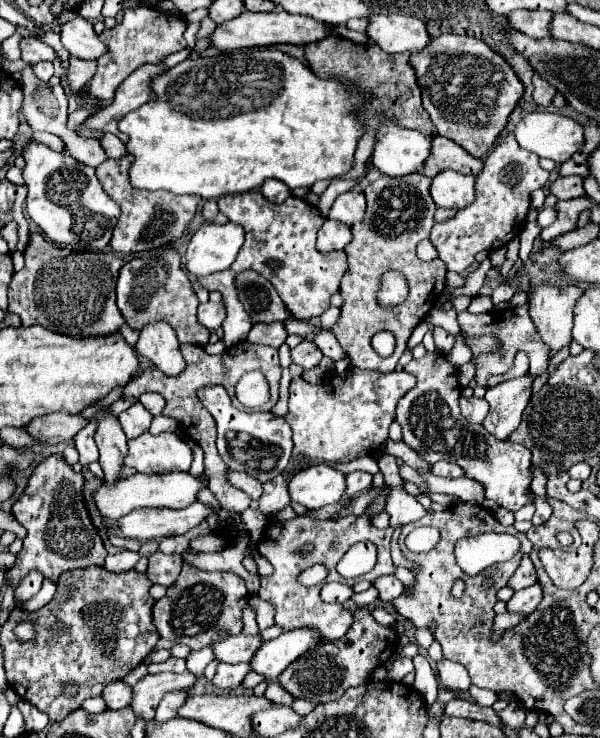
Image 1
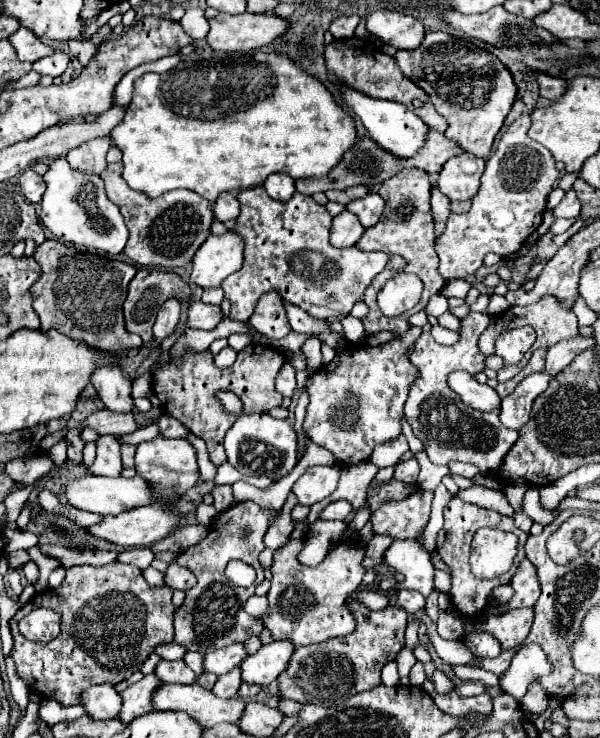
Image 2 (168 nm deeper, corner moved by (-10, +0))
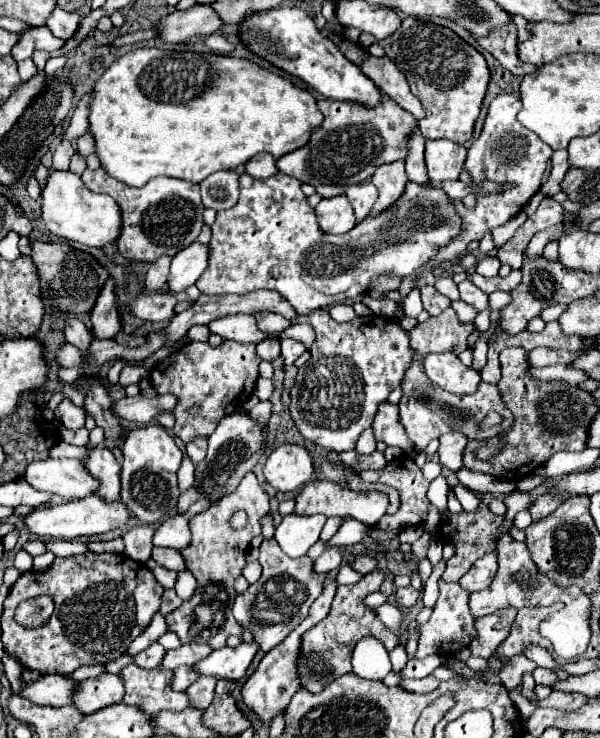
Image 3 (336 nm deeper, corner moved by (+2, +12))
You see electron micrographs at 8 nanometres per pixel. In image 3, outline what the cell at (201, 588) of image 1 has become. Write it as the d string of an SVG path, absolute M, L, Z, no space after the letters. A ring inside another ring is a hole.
M248 472L236 492L222 498L218 504L212 504L206 512L196 514L190 520L192 542L182 548L180 554L186 568L196 576L200 588L196 588L196 596L192 596L192 600L182 602L180 608L164 616L168 630L176 632L182 642L200 642L210 644L212 648L222 648L226 646L226 638L230 634L242 634L242 626L236 624L236 618L232 616L232 604L236 598L234 580L242 574L242 568L246 566L246 548L254 536L260 536L260 518L268 512L270 496L262 490L254 472ZM236 510L244 510L248 514L248 526L244 526L244 530L240 532L232 532L228 528L228 518Z

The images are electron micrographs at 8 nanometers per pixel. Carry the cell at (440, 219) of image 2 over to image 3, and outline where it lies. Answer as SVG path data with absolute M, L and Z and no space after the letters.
M416 132L414 136L410 136L408 140L408 156L406 156L406 174L408 174L408 180L410 182L416 182L416 184L430 184L432 180L428 178L428 172L426 172L426 164L424 164L424 136L420 136L420 132Z

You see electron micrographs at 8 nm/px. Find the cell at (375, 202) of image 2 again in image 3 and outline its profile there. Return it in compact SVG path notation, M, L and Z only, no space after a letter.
M358 184L358 186L350 186L346 190L346 196L354 208L356 220L362 222L368 216L368 212L372 210L374 202L378 200L378 190L372 184Z

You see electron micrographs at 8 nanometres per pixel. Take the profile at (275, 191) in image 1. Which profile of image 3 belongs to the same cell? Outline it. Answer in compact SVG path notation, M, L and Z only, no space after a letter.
M262 152L262 154L258 154L258 156L254 156L252 160L246 162L244 172L250 174L252 178L268 178L268 176L274 176L278 172L274 162L276 160L268 152Z

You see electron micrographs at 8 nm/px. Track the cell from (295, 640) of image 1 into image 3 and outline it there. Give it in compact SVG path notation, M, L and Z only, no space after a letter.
M242 642L236 648L224 646L220 650L214 650L208 658L198 662L194 668L200 674L208 674L214 678L226 678L226 680L240 680L244 678L248 666L252 664L256 652L260 646L256 642Z

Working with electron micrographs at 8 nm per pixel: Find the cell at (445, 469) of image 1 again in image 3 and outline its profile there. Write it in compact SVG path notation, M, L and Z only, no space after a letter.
M452 432L452 434L444 434L438 438L440 446L438 446L438 458L440 464L446 466L448 470L456 472L458 468L462 468L462 456L464 456L464 446L466 446L466 438L460 432Z

